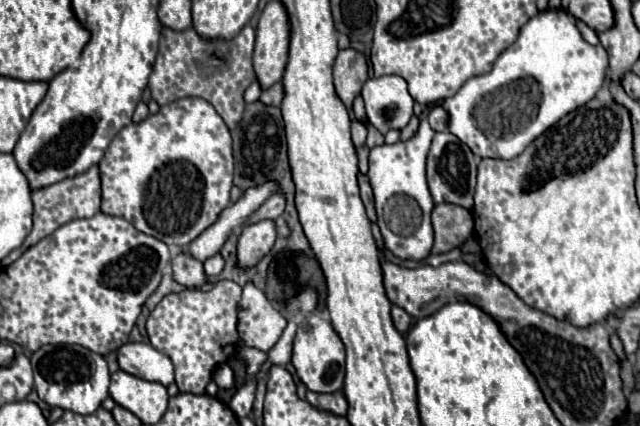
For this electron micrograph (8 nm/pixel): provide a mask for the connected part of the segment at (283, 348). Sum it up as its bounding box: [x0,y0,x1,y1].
[259,321,298,377]

